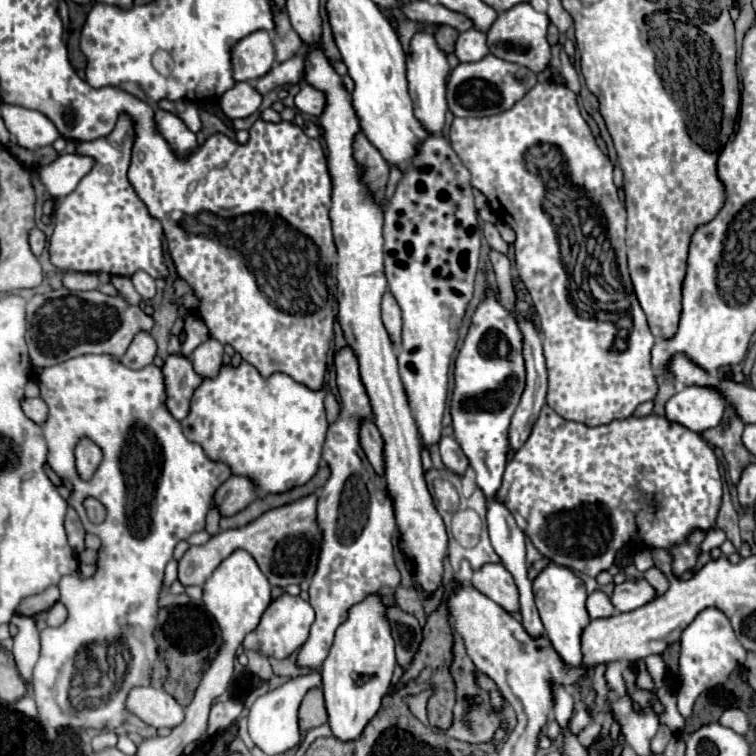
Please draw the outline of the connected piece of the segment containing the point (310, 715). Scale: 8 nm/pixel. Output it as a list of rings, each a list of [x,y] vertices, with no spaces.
[[[312,688],[306,692],[302,704],[300,704],[300,730],[308,732],[310,728],[326,724],[326,708],[324,708],[324,698],[322,698],[322,688]]]

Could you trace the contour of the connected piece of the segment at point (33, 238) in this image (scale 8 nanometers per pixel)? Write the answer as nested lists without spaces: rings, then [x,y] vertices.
[[[32,228],[30,230],[30,248],[32,248],[32,252],[36,254],[36,256],[40,256],[40,252],[42,252],[42,248],[44,248],[44,234],[38,230],[38,228]]]

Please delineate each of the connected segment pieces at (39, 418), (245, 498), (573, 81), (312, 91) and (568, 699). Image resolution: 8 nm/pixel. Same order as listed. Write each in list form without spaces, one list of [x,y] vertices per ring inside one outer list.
[[[24,398],[22,400],[22,410],[36,424],[42,424],[46,420],[46,414],[48,414],[48,406],[42,398]]]
[[[230,476],[212,496],[212,508],[220,512],[220,516],[234,516],[242,508],[246,508],[256,498],[254,484],[244,476]]]
[[[561,50],[560,58],[560,75],[564,79],[568,88],[570,88],[570,90],[572,90],[574,93],[578,94],[581,89],[579,74],[570,62],[568,55],[563,50]]]
[[[302,84],[302,90],[296,94],[294,102],[296,102],[296,108],[298,108],[302,114],[320,116],[322,110],[324,110],[324,94],[318,92],[316,88],[308,86],[308,84]]]
[[[554,686],[554,718],[558,720],[560,726],[568,726],[568,720],[574,710],[574,700],[568,688],[564,686]]]

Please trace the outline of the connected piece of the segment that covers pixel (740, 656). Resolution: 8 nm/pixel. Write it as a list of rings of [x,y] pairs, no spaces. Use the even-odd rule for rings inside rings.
[[[706,608],[702,610],[692,624],[686,626],[682,632],[682,650],[680,650],[680,676],[682,686],[678,690],[678,712],[688,718],[692,714],[694,700],[710,686],[716,686],[720,682],[726,682],[728,674],[746,660],[746,650],[736,640],[734,630],[728,622],[728,618],[718,608]]]

